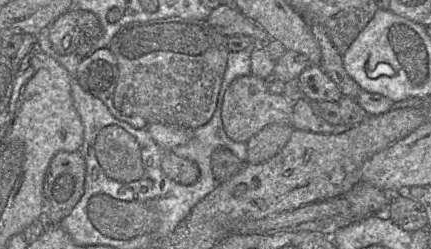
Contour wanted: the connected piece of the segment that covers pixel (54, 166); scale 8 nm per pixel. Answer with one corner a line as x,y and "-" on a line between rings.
79,151
58,152
49,164
43,185
43,219
48,226
56,226
67,217
84,193
85,160

